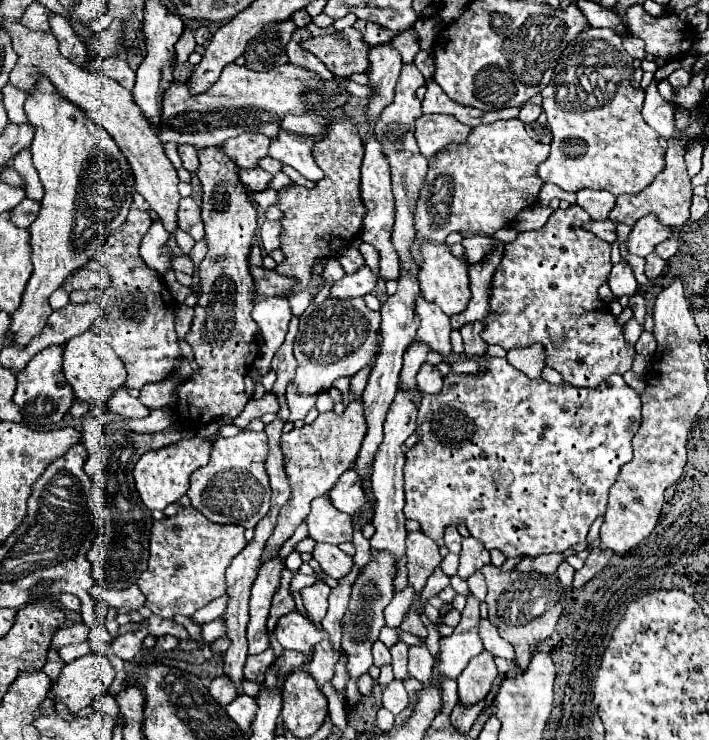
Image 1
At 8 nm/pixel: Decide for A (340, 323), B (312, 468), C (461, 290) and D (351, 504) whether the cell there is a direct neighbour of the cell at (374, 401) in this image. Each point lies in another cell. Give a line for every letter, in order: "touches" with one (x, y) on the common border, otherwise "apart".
A: touches (381, 319)
B: touches (365, 428)
C: touches (419, 283)
D: touches (357, 474)

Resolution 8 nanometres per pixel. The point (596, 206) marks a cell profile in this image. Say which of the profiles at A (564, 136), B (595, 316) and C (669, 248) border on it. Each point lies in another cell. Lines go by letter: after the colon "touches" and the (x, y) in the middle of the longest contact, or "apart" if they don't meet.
A: touches (598, 189)
B: touches (584, 210)
C: apart

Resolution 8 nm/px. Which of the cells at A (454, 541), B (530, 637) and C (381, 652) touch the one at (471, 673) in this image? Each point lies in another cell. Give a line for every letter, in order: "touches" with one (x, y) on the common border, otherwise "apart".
A: apart
B: apart
C: apart

